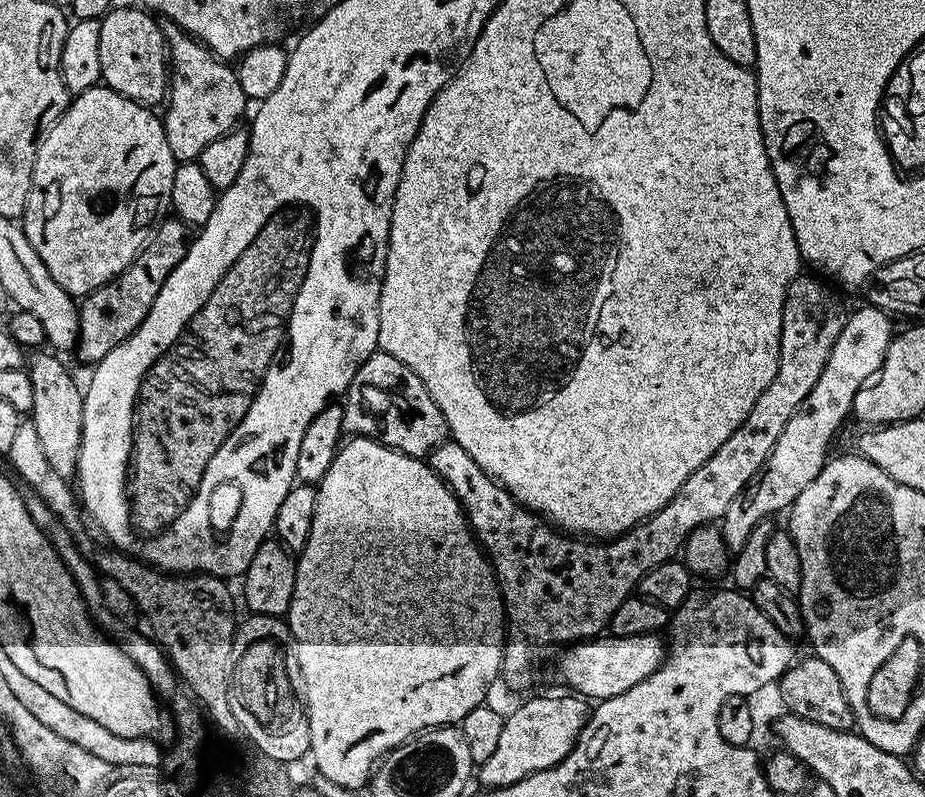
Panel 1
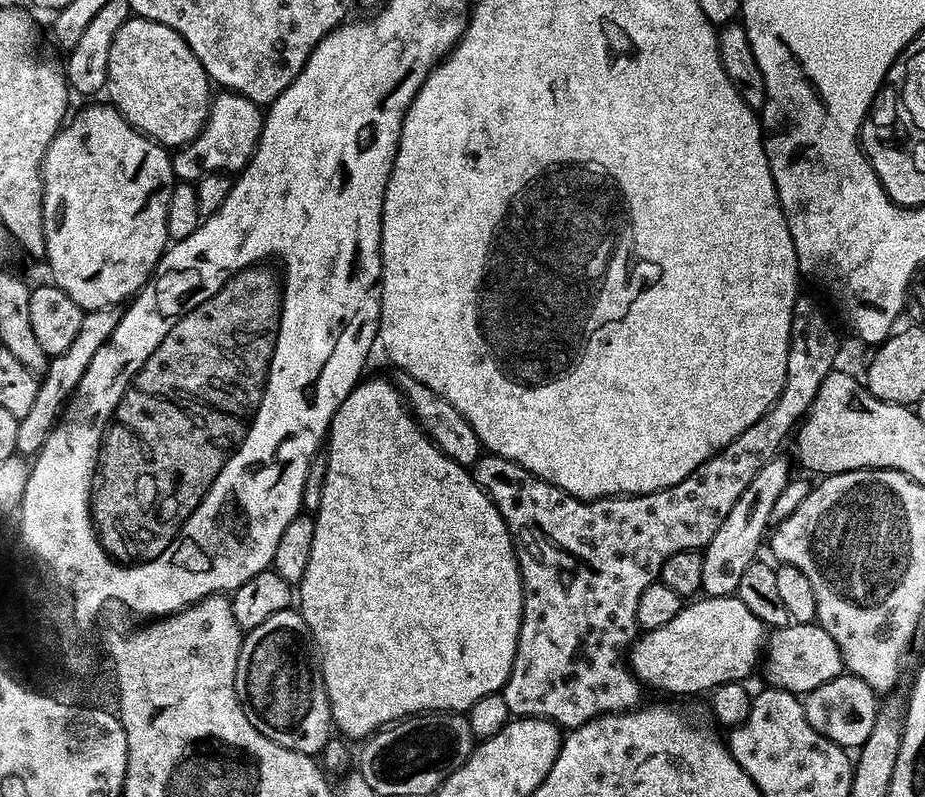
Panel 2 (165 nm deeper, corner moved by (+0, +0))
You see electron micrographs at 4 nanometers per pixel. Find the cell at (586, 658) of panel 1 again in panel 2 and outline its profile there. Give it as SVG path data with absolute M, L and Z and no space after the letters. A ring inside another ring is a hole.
M704 596L685 603L682 611L671 622L666 622L666 626L637 635L627 653L626 663L641 685L648 687L649 684L660 692L673 692L676 696L696 696L699 692L711 693L712 689L726 682L747 681L747 676L755 668L757 671L765 648L766 626L750 614L746 602L742 602L739 596Z

